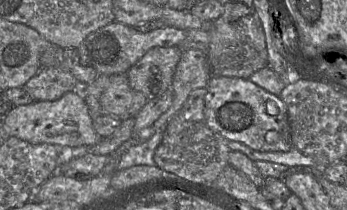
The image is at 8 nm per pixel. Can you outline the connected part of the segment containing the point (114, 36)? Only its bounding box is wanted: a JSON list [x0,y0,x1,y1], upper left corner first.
[78,22,187,75]

